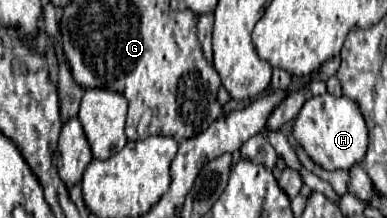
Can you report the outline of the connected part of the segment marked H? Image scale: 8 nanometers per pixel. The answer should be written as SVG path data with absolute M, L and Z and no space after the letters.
M310 96L294 120L292 134L306 154L324 170L350 170L364 158L368 148L368 130L360 108L354 100L344 96Z

